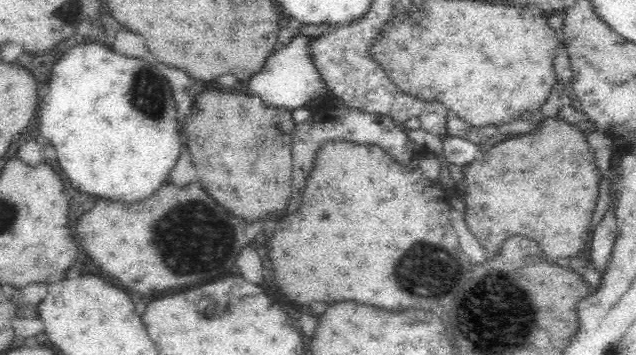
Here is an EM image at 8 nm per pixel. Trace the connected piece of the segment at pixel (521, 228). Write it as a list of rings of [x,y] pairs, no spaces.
[[[548,118],[539,125],[540,131],[500,141],[492,149],[480,151],[476,160],[460,168],[462,177],[458,189],[462,191],[464,201],[465,232],[474,235],[484,247],[487,258],[498,255],[506,239],[512,235],[526,235],[534,239],[543,256],[552,264],[563,263],[586,249],[600,179],[600,172],[594,165],[594,153],[575,124]]]

